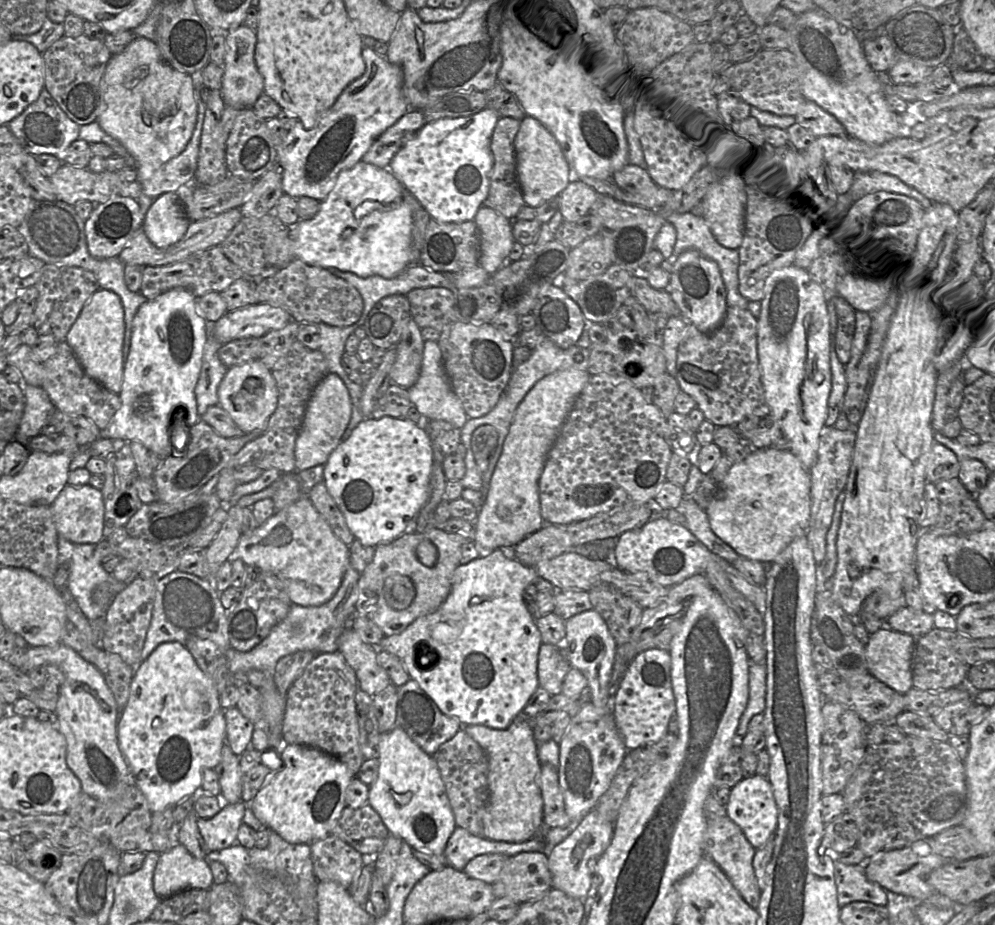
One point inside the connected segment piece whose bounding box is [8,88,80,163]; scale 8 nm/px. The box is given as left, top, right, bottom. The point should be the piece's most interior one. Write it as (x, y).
(42, 128)

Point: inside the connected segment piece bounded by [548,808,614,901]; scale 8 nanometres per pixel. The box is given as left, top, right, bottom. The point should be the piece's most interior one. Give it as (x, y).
(568, 861)

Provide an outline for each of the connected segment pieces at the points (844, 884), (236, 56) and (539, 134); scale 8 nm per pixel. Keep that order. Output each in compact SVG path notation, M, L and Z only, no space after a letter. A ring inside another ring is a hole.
M835 859L834 878L840 909L852 902L869 902L877 906L888 904L888 892L867 878L864 865L844 864Z
M245 24L230 31L225 38L224 74L220 91L224 103L236 109L252 108L264 92L264 78L255 63L256 43L256 31Z
M526 116L521 120L514 141L516 173L523 199L530 207L539 207L556 198L571 181L576 181L571 167L553 134L537 119Z

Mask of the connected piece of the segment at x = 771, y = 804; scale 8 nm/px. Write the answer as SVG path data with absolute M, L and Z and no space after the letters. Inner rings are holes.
M757 774L743 778L731 789L726 813L741 828L747 840L756 850L763 847L771 837L775 836L778 822L778 808L769 780Z

